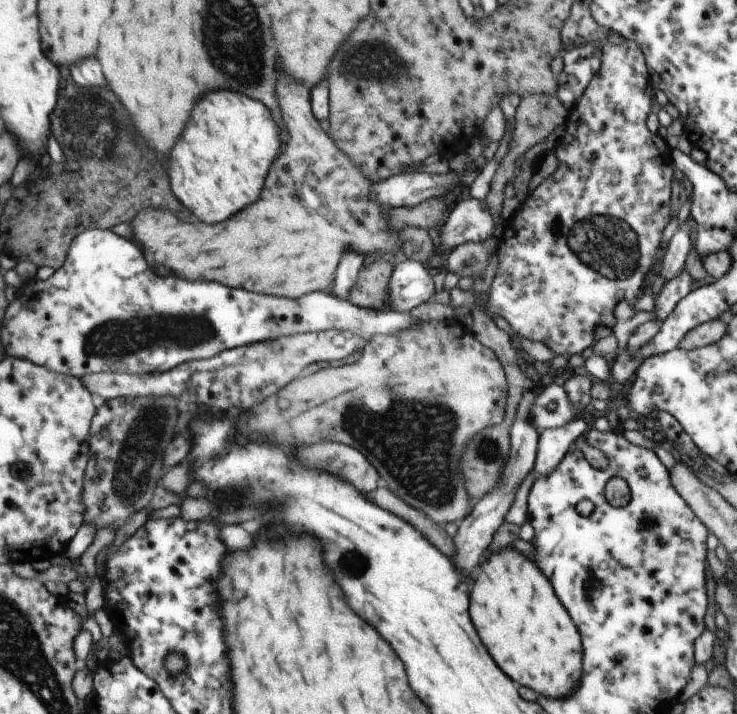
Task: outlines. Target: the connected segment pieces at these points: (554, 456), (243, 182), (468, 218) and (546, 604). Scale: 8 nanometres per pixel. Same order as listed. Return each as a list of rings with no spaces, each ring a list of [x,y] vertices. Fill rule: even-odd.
[[[583,419],[569,421],[560,427],[551,427],[538,434],[534,456],[534,477],[548,475],[567,455],[570,445],[583,435],[587,424]]]
[[[215,90],[215,94],[207,94],[207,98],[195,106],[191,126],[187,126],[183,138],[179,138],[179,146],[175,146],[175,154],[171,154],[169,174],[177,198],[183,200],[203,222],[217,224],[257,200],[265,174],[270,170],[269,164],[274,162],[279,148],[279,130],[267,109],[261,102],[231,90]]]
[[[472,198],[463,200],[448,212],[439,230],[439,246],[451,252],[463,243],[483,242],[492,236],[493,230],[493,220],[484,202]]]
[[[510,545],[492,552],[483,558],[479,566],[479,574],[471,586],[471,622],[475,622],[475,630],[479,630],[479,638],[487,642],[487,650],[491,650],[491,658],[507,670],[509,678],[515,678],[521,686],[531,688],[533,692],[541,692],[543,696],[561,698],[567,696],[578,686],[582,675],[582,648],[579,633],[559,602],[550,579],[539,570],[523,553]]]

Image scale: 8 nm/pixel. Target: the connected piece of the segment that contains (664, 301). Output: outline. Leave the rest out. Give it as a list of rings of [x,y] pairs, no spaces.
[[[683,268],[679,276],[665,282],[654,300],[655,308],[649,308],[653,312],[655,311],[655,319],[663,321],[665,317],[669,316],[674,310],[674,306],[687,293],[691,292],[691,284],[693,281],[689,273]]]

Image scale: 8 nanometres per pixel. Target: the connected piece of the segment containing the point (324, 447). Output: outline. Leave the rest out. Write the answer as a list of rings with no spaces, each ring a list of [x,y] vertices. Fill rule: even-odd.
[[[319,441],[313,446],[299,446],[299,450],[303,450],[303,458],[299,460],[307,462],[307,466],[315,466],[315,470],[331,470],[331,474],[355,482],[363,492],[377,486],[375,468],[354,447],[335,441]]]

